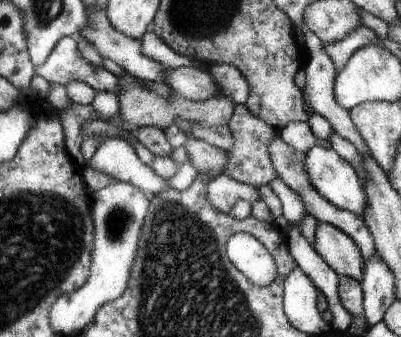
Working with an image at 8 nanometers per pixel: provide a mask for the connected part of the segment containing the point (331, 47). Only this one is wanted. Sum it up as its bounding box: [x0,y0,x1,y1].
[321,22,375,72]

